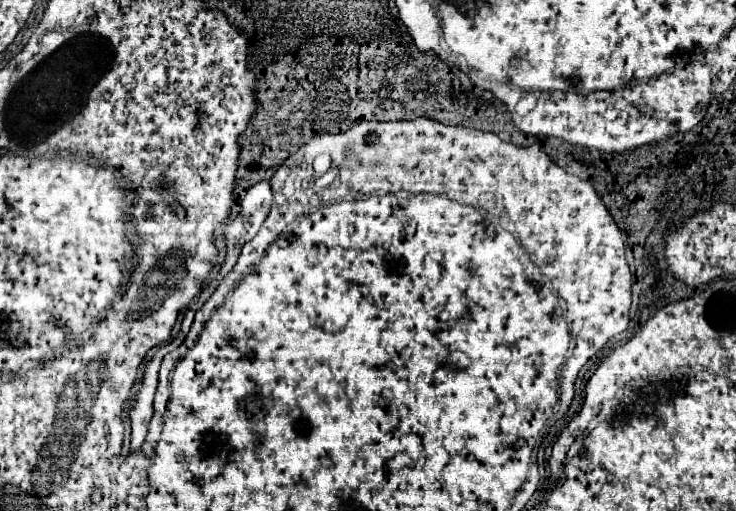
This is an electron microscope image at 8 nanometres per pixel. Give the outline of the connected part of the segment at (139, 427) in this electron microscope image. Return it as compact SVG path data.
M189 315L185 317L183 321L183 327L181 327L181 333L177 339L173 339L171 343L163 345L151 359L151 363L147 365L145 369L145 375L143 375L143 385L139 389L139 395L137 395L137 401L133 403L133 409L129 413L129 419L131 419L131 453L139 451L145 437L147 437L147 425L153 417L153 399L155 399L155 391L157 391L157 375L159 375L159 367L161 367L161 361L167 353L171 353L173 349L177 349L185 337L189 333Z

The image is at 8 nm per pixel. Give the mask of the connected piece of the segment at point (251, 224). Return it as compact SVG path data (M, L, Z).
M269 181L257 183L255 187L251 187L243 199L243 209L239 213L239 217L227 225L225 233L227 233L227 259L219 271L219 275L227 275L239 257L241 247L251 241L257 231L261 229L261 225L265 223L269 211L273 205L273 189Z

